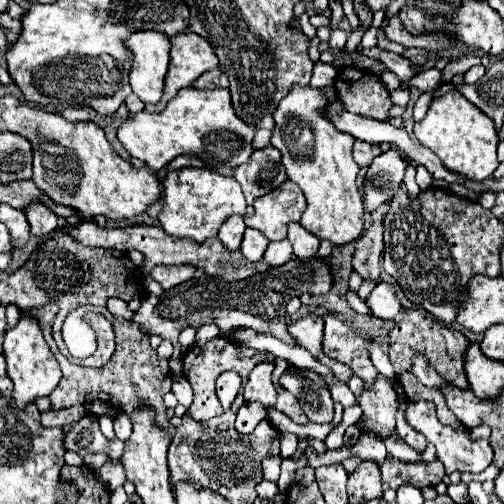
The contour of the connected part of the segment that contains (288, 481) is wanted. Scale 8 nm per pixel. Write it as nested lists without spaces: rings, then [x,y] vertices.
[[[304,455],[298,460],[294,461],[291,458],[283,459],[281,464],[280,478],[278,480],[277,486],[280,492],[285,492],[294,483],[294,477],[296,471],[301,467],[305,466],[306,459]]]

